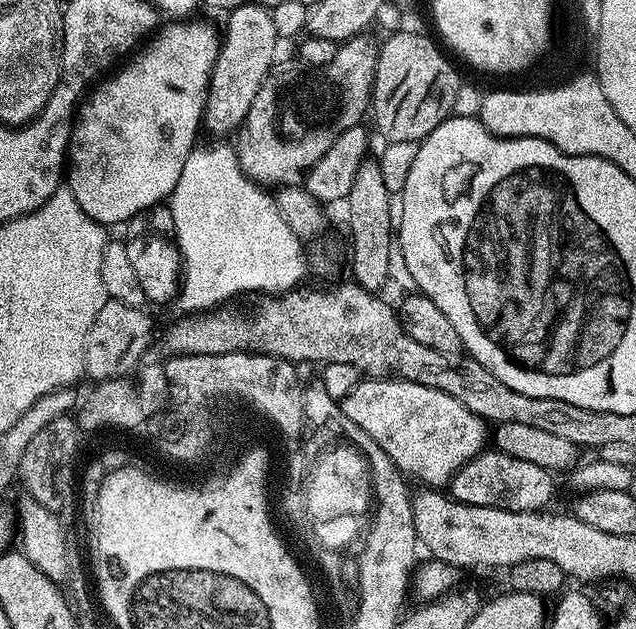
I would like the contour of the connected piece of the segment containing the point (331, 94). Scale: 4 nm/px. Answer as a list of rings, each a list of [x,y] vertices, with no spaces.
[[[358,34],[344,41],[337,53],[326,64],[302,64],[300,59],[278,59],[263,78],[249,108],[244,109],[243,119],[236,133],[235,151],[243,174],[262,186],[285,186],[292,176],[300,177],[329,147],[335,130],[351,128],[366,119],[373,95],[373,71],[377,65],[378,41],[369,34]]]

